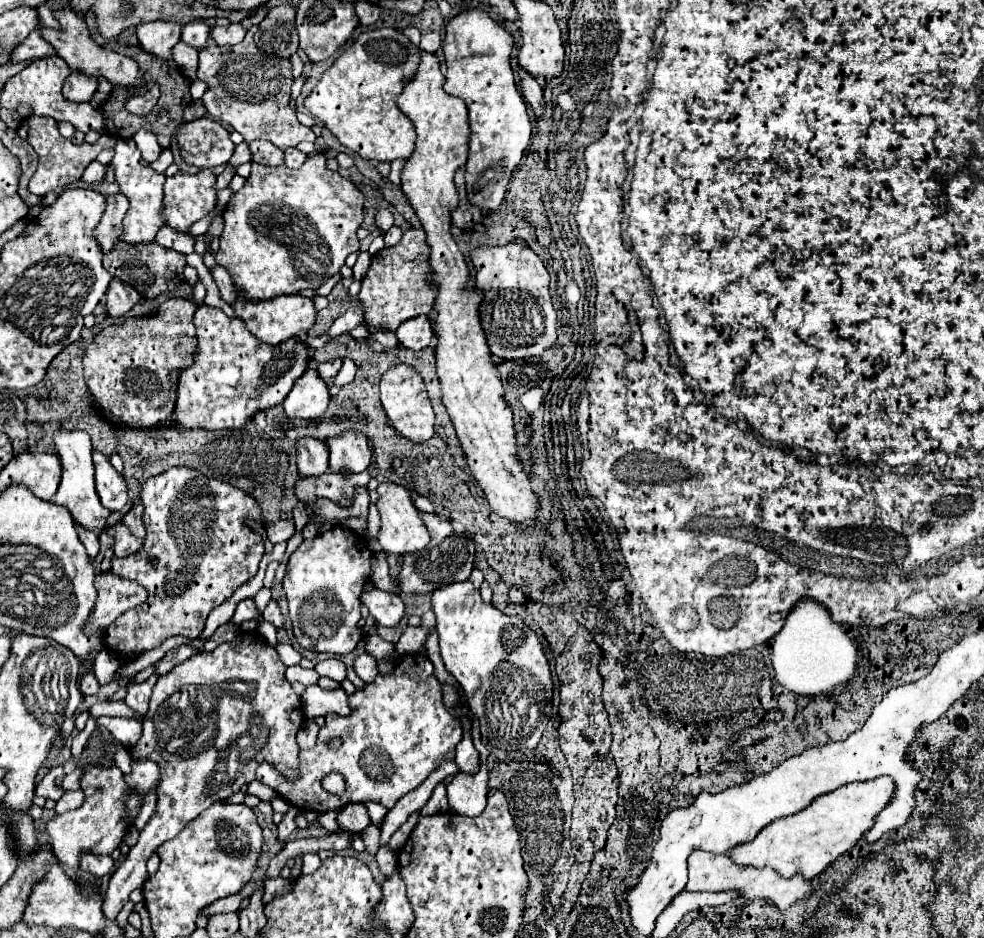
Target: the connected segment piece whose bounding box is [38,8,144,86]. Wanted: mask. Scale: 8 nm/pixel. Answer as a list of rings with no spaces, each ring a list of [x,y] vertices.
[[[62,8],[62,10],[56,10],[54,12],[54,18],[58,20],[60,28],[46,28],[46,26],[38,26],[42,38],[46,42],[50,42],[56,50],[56,54],[60,58],[66,60],[66,64],[70,68],[78,68],[82,72],[86,72],[88,76],[104,76],[108,78],[112,84],[120,84],[120,86],[140,86],[144,84],[144,80],[138,76],[138,64],[132,60],[132,58],[126,58],[118,52],[112,52],[112,50],[104,50],[102,46],[98,46],[92,38],[90,38],[90,32],[86,28],[86,22],[80,20],[70,8]]]

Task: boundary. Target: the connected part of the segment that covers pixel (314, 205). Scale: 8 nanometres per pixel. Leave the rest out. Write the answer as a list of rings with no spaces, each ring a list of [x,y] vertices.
[[[324,154],[308,158],[298,170],[290,170],[286,164],[252,164],[250,178],[240,192],[232,194],[222,218],[224,232],[220,234],[216,262],[230,272],[232,282],[242,290],[242,296],[248,300],[270,300],[280,294],[316,290],[340,272],[348,254],[360,250],[356,230],[364,218],[364,194],[356,184],[338,172],[328,170]]]

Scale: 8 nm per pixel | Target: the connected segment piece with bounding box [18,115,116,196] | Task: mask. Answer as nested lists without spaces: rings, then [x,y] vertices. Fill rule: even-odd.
[[[31,115],[30,117],[22,121],[20,128],[18,129],[18,135],[22,140],[26,140],[38,154],[38,170],[34,172],[30,184],[28,184],[28,190],[32,194],[38,194],[38,196],[44,196],[56,188],[62,188],[66,184],[72,184],[72,182],[78,182],[86,164],[90,164],[102,150],[112,150],[116,144],[112,136],[108,134],[102,134],[98,142],[94,144],[72,144],[70,140],[66,140],[60,132],[58,132],[58,122],[54,118]]]

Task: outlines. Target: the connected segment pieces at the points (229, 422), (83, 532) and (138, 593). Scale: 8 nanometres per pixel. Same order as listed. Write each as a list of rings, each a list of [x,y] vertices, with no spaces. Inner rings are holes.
[[[198,306],[194,314],[198,350],[194,364],[180,370],[172,426],[176,428],[242,428],[256,412],[284,402],[298,376],[310,362],[312,348],[298,336],[272,346],[246,332],[242,318],[228,318],[220,308]]]
[[[76,526],[76,530],[78,530],[78,538],[82,540],[82,544],[84,544],[88,556],[94,558],[94,556],[98,554],[98,536],[96,536],[94,532],[82,528],[82,526]]]
[[[112,572],[96,574],[96,590],[98,590],[98,600],[82,628],[86,634],[96,634],[96,632],[108,630],[108,626],[122,612],[140,606],[148,596],[140,584],[118,578]]]

